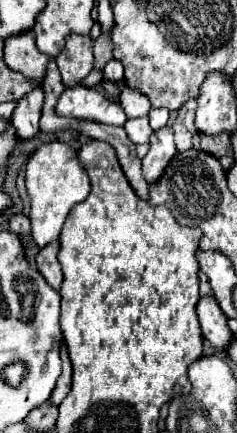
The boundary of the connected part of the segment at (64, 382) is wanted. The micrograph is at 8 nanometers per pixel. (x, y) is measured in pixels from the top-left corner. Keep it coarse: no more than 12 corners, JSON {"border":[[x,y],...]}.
{"border":[[64,341],[60,343],[62,373],[58,377],[50,401],[60,405],[70,391],[72,363]]}

